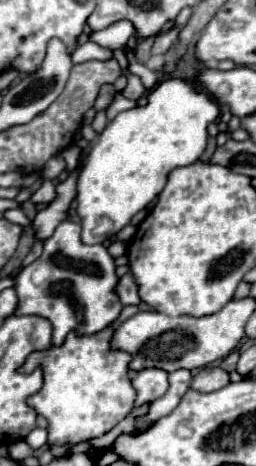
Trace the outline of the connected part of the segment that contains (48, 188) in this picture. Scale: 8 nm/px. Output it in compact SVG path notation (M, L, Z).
M44 180L44 184L40 186L40 190L30 198L34 204L38 204L38 206L46 206L46 204L50 204L52 200L56 198L56 188L54 188L54 182L50 182L50 180Z

